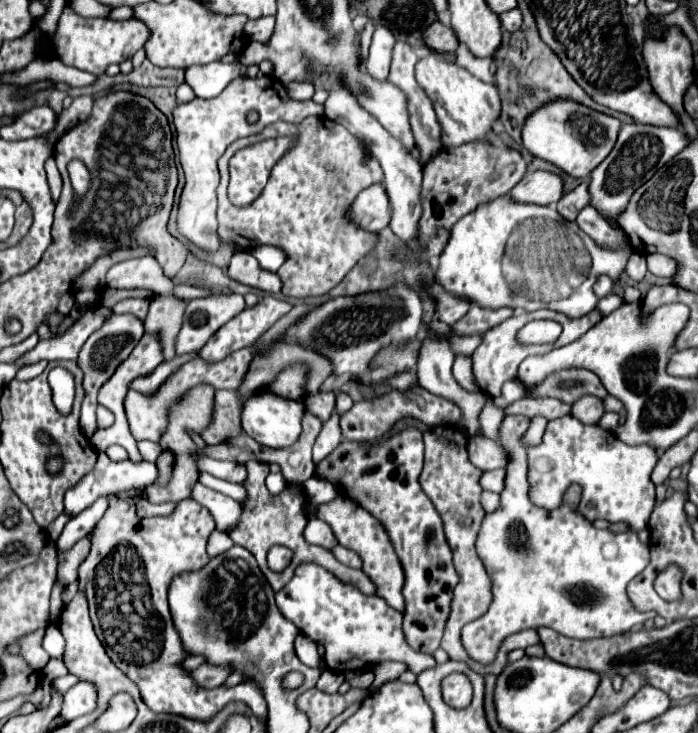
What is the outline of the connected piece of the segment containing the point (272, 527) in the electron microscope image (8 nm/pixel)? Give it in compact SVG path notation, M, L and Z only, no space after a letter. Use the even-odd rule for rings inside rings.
M248 462L246 470L248 470L248 476L242 482L242 486L246 488L246 498L240 500L242 512L240 512L240 518L238 518L236 526L230 528L228 536L234 540L234 544L244 546L246 550L250 550L256 556L258 566L260 566L262 574L268 578L268 582L272 584L274 592L282 590L290 582L290 578L294 576L294 570L296 570L296 566L300 562L316 562L316 564L324 566L326 570L330 570L340 580L346 580L346 582L354 584L354 586L358 586L362 592L366 592L366 594L374 594L376 592L374 584L368 580L368 576L362 570L352 570L352 568L340 564L330 550L318 548L316 544L308 544L308 540L304 540L304 528L306 528L306 522L308 522L308 514L306 514L308 498L306 498L306 492L304 492L302 486L296 486L296 484L286 486L280 494L274 496L274 494L268 492L268 488L264 484L264 480L268 476L268 468L266 468L264 462ZM272 546L286 546L294 554L290 564L282 572L274 572L266 564L266 554L268 554L268 550Z

